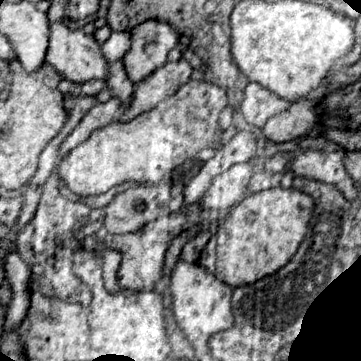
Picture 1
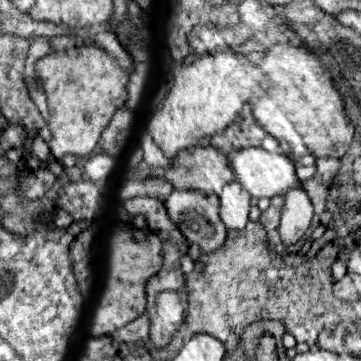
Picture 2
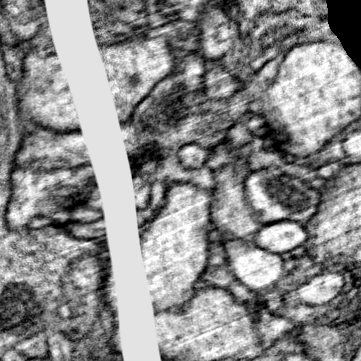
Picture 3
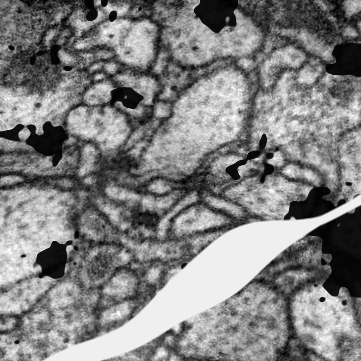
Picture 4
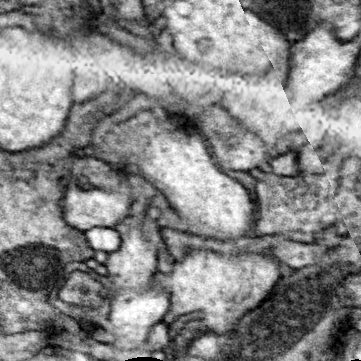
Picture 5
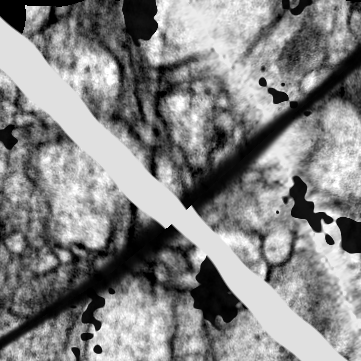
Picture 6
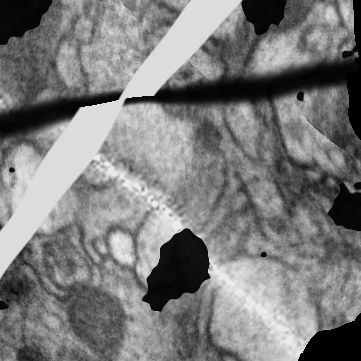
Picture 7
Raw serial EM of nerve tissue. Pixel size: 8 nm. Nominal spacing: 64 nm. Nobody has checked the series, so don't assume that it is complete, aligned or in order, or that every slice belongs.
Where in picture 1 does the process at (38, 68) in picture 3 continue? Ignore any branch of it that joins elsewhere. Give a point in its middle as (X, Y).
(242, 250)

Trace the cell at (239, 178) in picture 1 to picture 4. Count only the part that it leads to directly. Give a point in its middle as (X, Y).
(198, 218)

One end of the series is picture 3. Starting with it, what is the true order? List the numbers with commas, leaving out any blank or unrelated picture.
3, 2, 6, 4, 7, 5, 1

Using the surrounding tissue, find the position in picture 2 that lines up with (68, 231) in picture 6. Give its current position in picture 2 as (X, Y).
(62, 144)

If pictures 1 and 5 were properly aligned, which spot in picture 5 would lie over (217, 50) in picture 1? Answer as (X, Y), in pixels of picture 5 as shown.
(58, 147)

